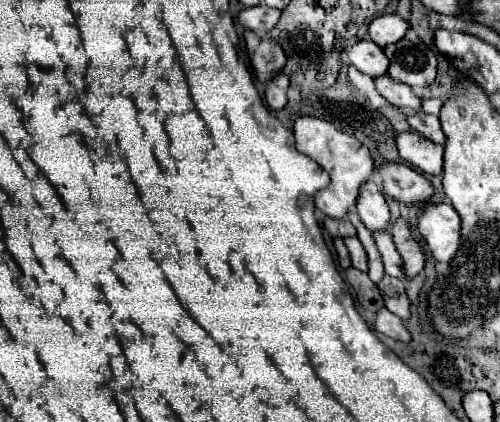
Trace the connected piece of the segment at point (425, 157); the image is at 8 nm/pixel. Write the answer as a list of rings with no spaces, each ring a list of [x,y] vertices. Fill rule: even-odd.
[[[417,132],[399,134],[397,150],[403,160],[413,164],[415,168],[421,168],[425,174],[441,174],[443,170],[443,146],[431,144],[431,140],[425,140]]]

